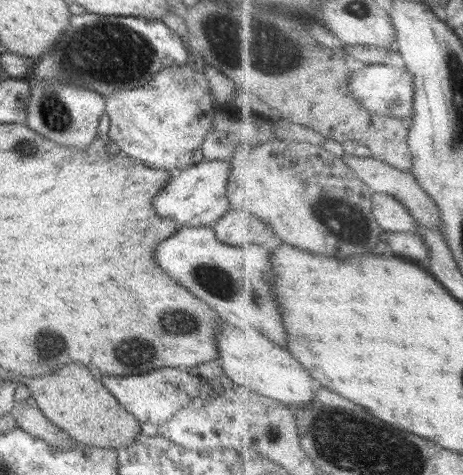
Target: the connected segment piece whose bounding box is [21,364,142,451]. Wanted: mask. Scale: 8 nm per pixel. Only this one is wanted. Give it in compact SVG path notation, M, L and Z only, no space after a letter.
M66 364L62 366L58 372L54 374L44 375L37 378L22 378L22 383L26 384L31 392L30 400L35 404L44 416L56 424L58 428L62 428L64 432L68 432L71 439L76 443L81 443L88 447L113 449L117 451L130 445L141 434L141 422L130 414L117 400L109 390L104 388L101 380L96 380L90 370L82 364Z

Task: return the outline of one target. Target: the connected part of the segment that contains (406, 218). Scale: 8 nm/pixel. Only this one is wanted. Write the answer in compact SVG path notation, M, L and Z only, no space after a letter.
M376 193L373 198L374 214L386 231L419 232L420 223L408 206L398 197L388 193Z

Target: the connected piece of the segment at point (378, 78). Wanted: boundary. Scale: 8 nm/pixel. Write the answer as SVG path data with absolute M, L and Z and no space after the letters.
M381 63L373 64L366 70L354 72L352 80L349 80L351 92L360 101L360 104L372 113L384 117L414 118L415 117L415 94L416 78L407 67L396 68L384 66Z

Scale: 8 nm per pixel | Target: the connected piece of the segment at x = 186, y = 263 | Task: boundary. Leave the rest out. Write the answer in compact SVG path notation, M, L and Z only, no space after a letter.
M180 226L171 237L159 242L155 248L154 258L170 278L179 282L180 286L189 290L202 303L206 303L224 322L230 322L232 326L256 328L265 336L270 336L280 346L288 346L288 334L286 334L286 326L282 320L284 310L280 310L282 303L272 288L272 284L274 284L273 249L274 245L272 244L230 246L215 237L212 226Z

